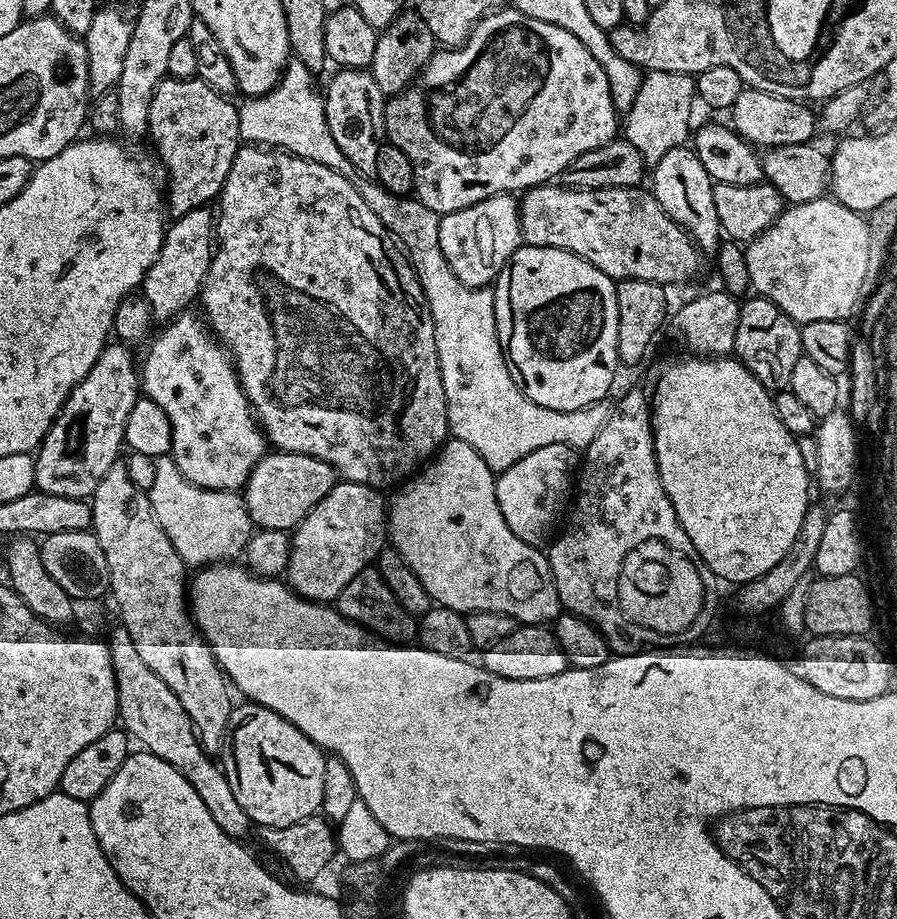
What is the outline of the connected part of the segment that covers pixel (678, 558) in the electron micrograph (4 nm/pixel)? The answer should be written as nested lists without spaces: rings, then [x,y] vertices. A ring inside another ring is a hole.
[[[648,539],[632,550],[623,560],[622,570],[619,572],[618,604],[625,619],[643,629],[670,637],[683,635],[686,629],[693,627],[699,621],[701,606],[704,604],[704,587],[699,565],[695,565],[690,559],[692,558],[676,552],[663,539]]]

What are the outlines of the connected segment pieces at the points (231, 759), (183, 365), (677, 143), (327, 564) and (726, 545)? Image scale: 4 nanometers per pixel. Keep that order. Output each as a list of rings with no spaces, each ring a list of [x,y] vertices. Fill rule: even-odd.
[[[237,703],[230,714],[228,733],[224,735],[223,756],[222,767],[230,782],[230,790],[234,790],[234,798],[238,798],[242,810],[246,810],[253,825],[285,828],[321,811],[322,786],[326,778],[325,753],[313,740],[306,738],[298,726],[286,722],[282,714],[274,714],[274,710],[261,704]]]
[[[185,310],[163,325],[164,328],[152,340],[144,360],[139,365],[140,387],[147,399],[158,402],[162,410],[166,410],[166,418],[170,418],[172,427],[171,460],[177,470],[190,483],[210,491],[233,491],[243,489],[250,478],[254,466],[269,451],[270,445],[265,437],[249,404],[240,377],[229,353],[218,343],[207,323],[199,315],[191,316]]]
[[[665,72],[663,74],[648,74],[643,77],[640,89],[638,90],[637,98],[635,98],[632,107],[628,109],[626,115],[622,120],[622,136],[623,139],[629,140],[629,142],[634,146],[634,150],[638,150],[638,154],[642,154],[645,165],[655,166],[658,162],[662,162],[662,158],[666,158],[666,154],[670,154],[670,150],[687,145],[690,140],[690,128],[688,132],[688,123],[692,120],[692,100],[697,99],[696,94],[696,81],[691,75],[682,72]]]
[[[349,480],[337,482],[302,518],[302,522],[291,533],[292,549],[288,559],[286,583],[297,596],[317,602],[335,601],[336,595],[358,574],[358,570],[369,567],[384,551],[388,534],[386,500],[377,489]]]
[[[688,358],[692,360],[684,360],[681,364],[672,364],[660,376],[660,381],[656,384],[656,392],[660,397],[654,400],[654,411],[651,413],[652,427],[654,429],[654,439],[656,442],[656,461],[658,462],[658,470],[662,478],[662,486],[666,490],[666,494],[670,498],[670,502],[674,506],[674,510],[678,514],[678,522],[682,522],[682,530],[686,530],[686,534],[692,543],[692,552],[697,556],[700,555],[703,567],[711,570],[721,581],[729,580],[732,586],[739,586],[741,584],[749,584],[751,580],[757,580],[762,574],[766,574],[766,570],[770,570],[778,562],[782,562],[782,558],[787,552],[792,549],[794,538],[798,534],[798,526],[802,526],[802,518],[806,514],[806,510],[810,506],[810,499],[808,500],[808,484],[810,488],[810,469],[802,462],[802,454],[798,454],[798,446],[796,445],[797,437],[791,436],[786,430],[786,426],[778,418],[776,413],[776,406],[773,397],[770,395],[769,389],[762,386],[762,382],[758,382],[758,378],[754,378],[754,374],[750,374],[747,366],[740,363],[735,358]]]

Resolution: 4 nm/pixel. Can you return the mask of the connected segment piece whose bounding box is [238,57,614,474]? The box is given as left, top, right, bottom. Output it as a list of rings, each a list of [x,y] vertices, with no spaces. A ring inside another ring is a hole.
[[[291,57],[280,73],[280,80],[269,92],[247,97],[243,101],[245,104],[239,105],[240,139],[252,146],[289,152],[291,156],[318,162],[342,174],[342,178],[346,178],[346,182],[362,194],[362,202],[378,214],[385,228],[402,245],[420,278],[424,299],[428,302],[436,327],[436,349],[451,435],[474,446],[482,462],[486,462],[486,466],[490,466],[496,474],[514,466],[514,462],[526,458],[526,454],[542,450],[542,446],[565,444],[577,450],[587,450],[590,442],[594,442],[594,434],[598,434],[598,430],[602,430],[604,423],[612,417],[613,401],[605,398],[582,410],[563,412],[538,406],[538,402],[526,398],[510,374],[496,333],[492,288],[471,288],[454,278],[454,270],[450,270],[438,246],[441,213],[430,210],[430,206],[411,195],[396,196],[387,192],[375,179],[354,170],[353,164],[330,135],[330,126],[326,126],[324,98],[321,89],[316,89],[316,79],[304,62]]]

